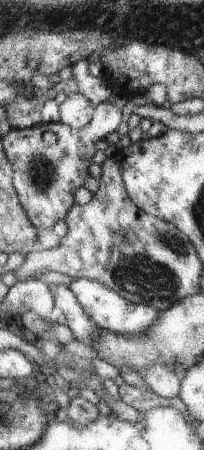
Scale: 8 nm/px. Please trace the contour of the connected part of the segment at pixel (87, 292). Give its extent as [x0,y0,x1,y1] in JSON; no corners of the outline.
[70,279,160,336]

